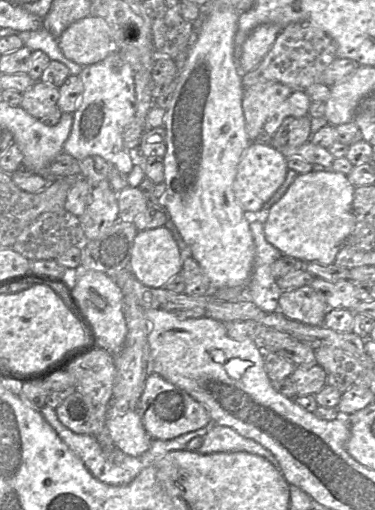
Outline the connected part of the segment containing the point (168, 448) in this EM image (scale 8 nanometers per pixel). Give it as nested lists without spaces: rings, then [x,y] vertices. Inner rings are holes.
[[[47,404],[40,409],[41,415],[56,431],[61,440],[75,453],[75,455],[84,463],[89,472],[99,481],[109,485],[126,485],[129,484],[143,469],[153,462],[161,459],[167,453],[176,450],[186,449],[187,444],[200,434],[197,431],[188,432],[179,437],[169,440],[154,439],[149,449],[139,456],[130,456],[116,449],[115,452],[105,453],[96,436],[77,434],[65,427],[58,419],[55,409]]]

